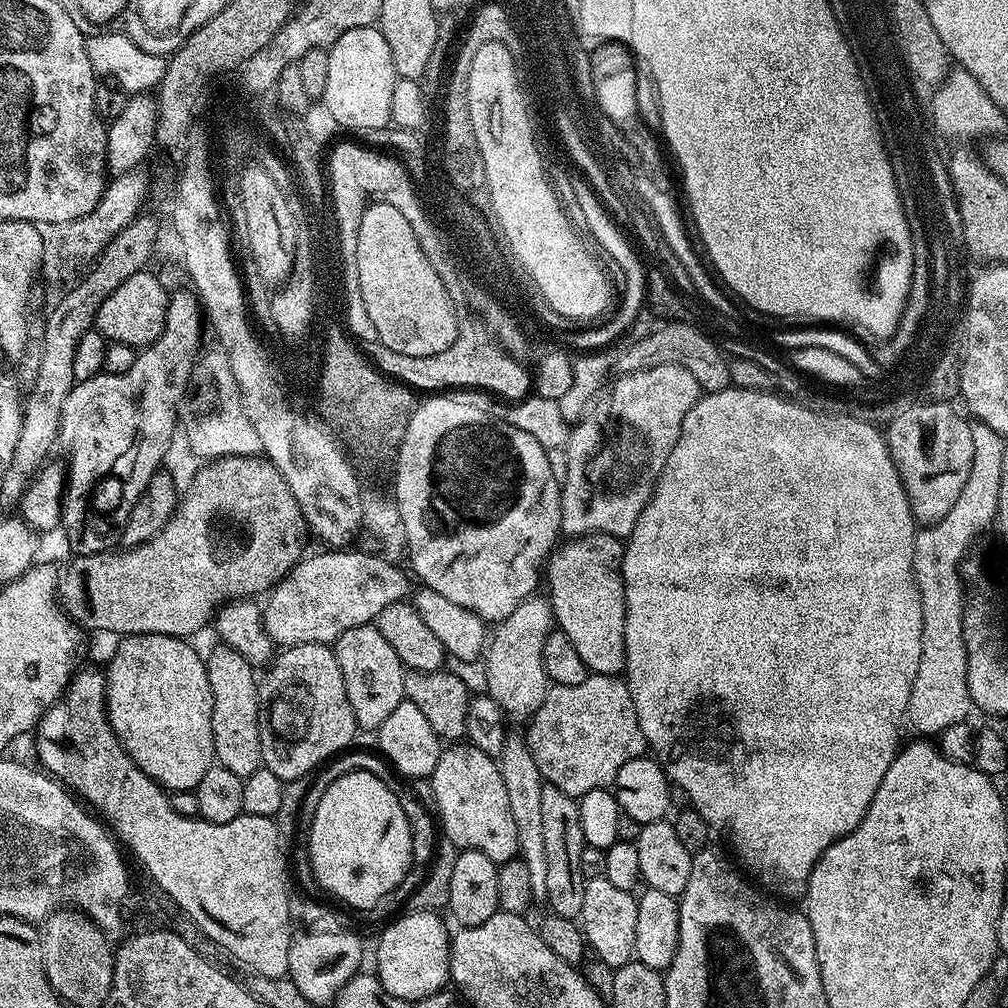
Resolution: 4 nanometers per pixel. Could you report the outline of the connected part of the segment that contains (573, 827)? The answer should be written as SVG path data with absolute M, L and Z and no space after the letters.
M545 784L542 790L542 835L546 841L546 904L555 915L576 920L582 910L585 879L578 858L584 849L580 805L558 786Z

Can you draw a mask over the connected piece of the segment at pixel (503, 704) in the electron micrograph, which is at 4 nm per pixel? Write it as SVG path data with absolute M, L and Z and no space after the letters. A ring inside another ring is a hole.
M533 594L526 597L505 620L499 621L486 644L486 655L482 663L488 683L487 695L500 707L501 713L512 720L527 722L542 706L550 681L544 663L542 650L546 638L554 630L552 605L543 595Z

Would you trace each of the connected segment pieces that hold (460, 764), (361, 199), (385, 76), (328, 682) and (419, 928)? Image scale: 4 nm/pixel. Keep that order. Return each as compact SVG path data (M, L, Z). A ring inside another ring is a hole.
M471 742L449 743L441 751L430 783L432 796L436 799L439 827L456 848L478 850L498 866L504 866L507 860L517 859L520 851L518 829L510 815L506 782L502 782L499 763L489 753L476 748Z
M357 143L338 145L326 160L326 170L334 170L330 177L330 195L339 204L340 220L357 224L368 205L389 204L413 221L421 210L421 201L407 169L395 155L383 156L375 147Z
M379 27L346 30L346 34L328 48L328 57L330 71L322 104L328 107L329 114L344 128L387 129L392 119L390 97L394 95L394 82L398 77L390 46L386 46L386 38Z
M294 644L281 652L258 680L260 737L263 767L274 770L280 780L291 782L307 777L329 758L343 753L358 733L358 725L346 698L336 653L329 645Z
M412 910L409 913L401 920L393 919L393 924L381 934L374 972L394 998L415 1002L441 991L449 983L450 931L436 912Z

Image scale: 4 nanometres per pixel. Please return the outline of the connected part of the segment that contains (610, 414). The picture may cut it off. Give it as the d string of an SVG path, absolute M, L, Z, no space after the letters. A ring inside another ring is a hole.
M662 365L654 366L653 369L638 370L634 373L617 375L611 381L608 387L599 393L591 401L590 414L583 417L582 422L576 422L571 425L568 433L568 442L566 451L568 454L568 465L566 466L566 478L562 481L560 490L560 531L565 537L575 538L577 536L588 536L592 532L605 532L617 538L627 538L632 533L634 526L642 510L647 506L648 500L652 496L652 491L656 489L656 479L662 474L666 466L666 458L670 458L672 442L678 438L680 433L680 424L686 418L686 414L700 400L702 395L701 388L694 380L694 374L690 370L684 369L681 365Z

